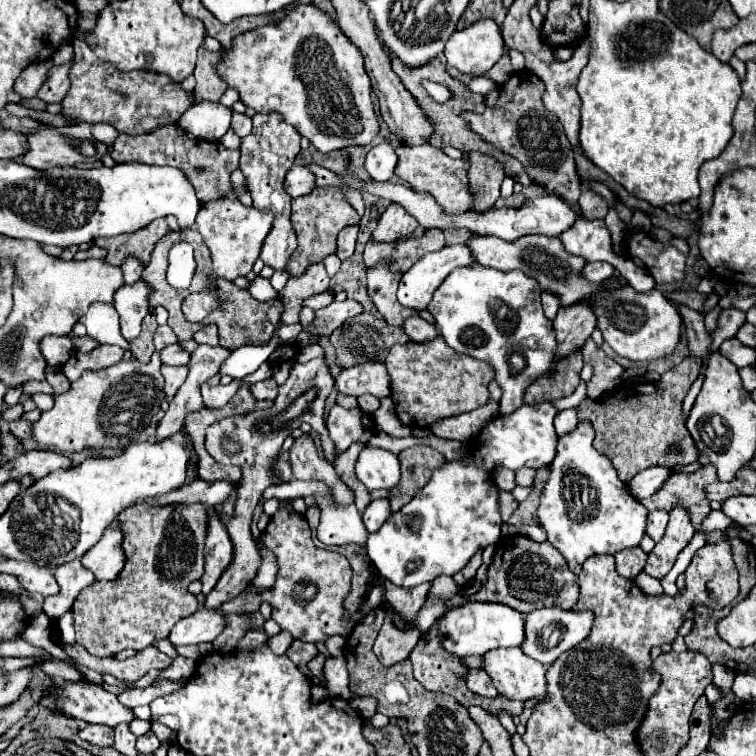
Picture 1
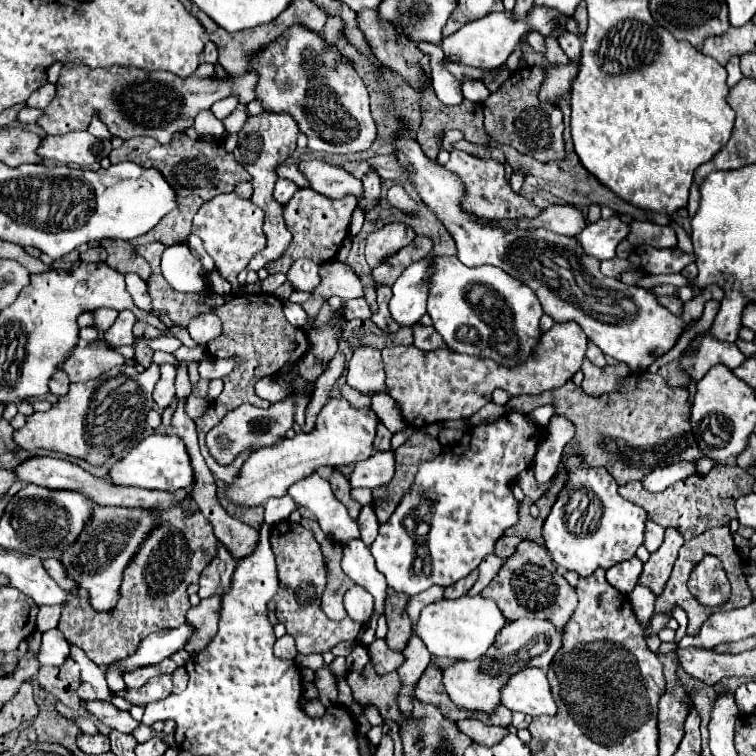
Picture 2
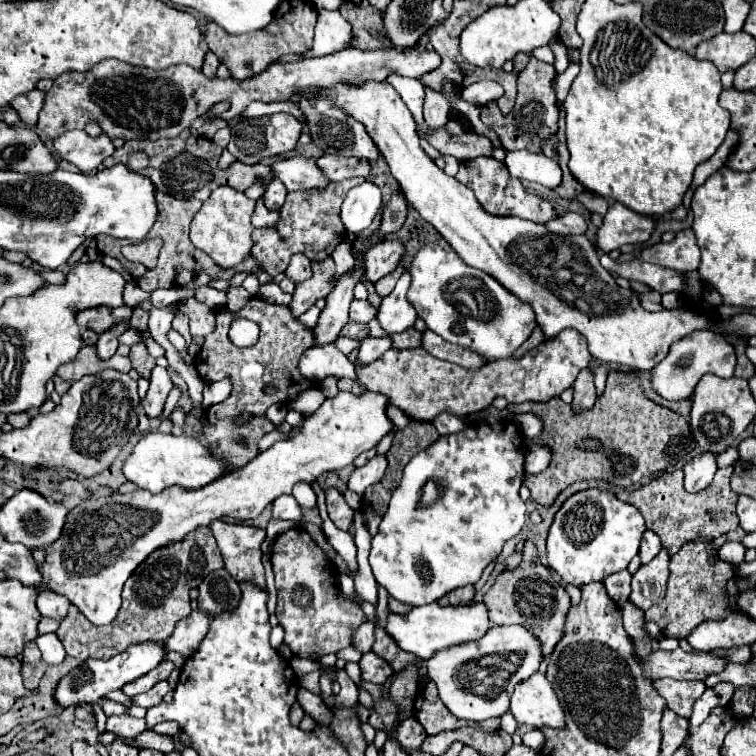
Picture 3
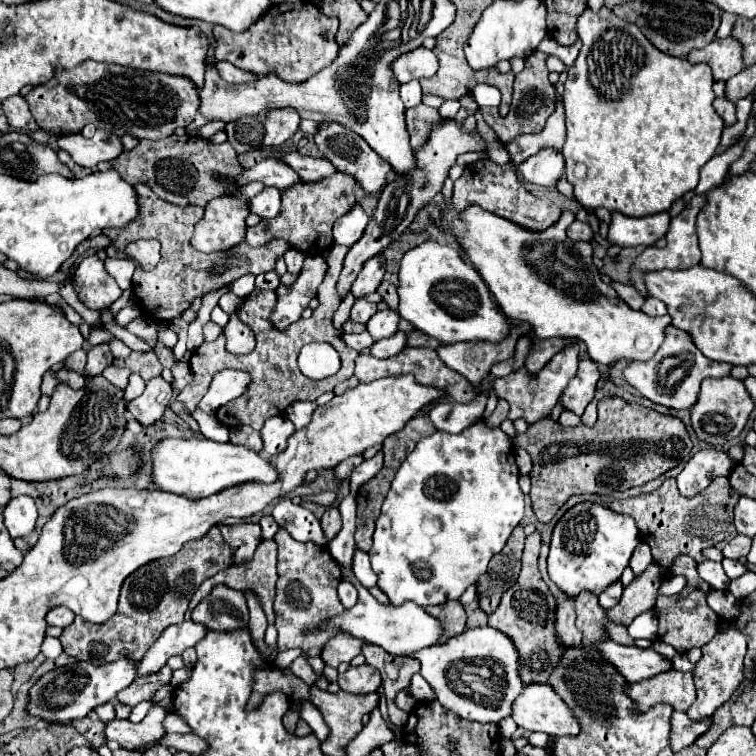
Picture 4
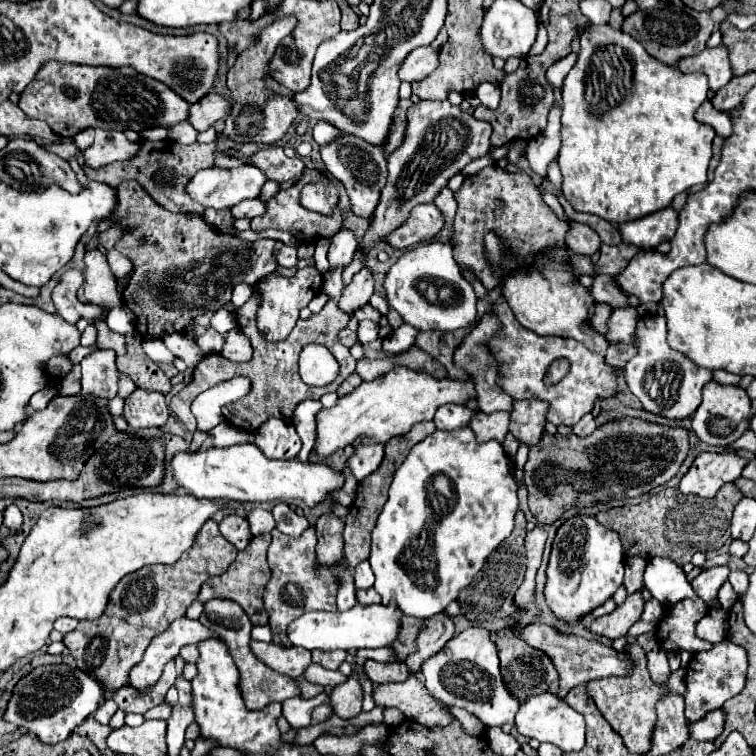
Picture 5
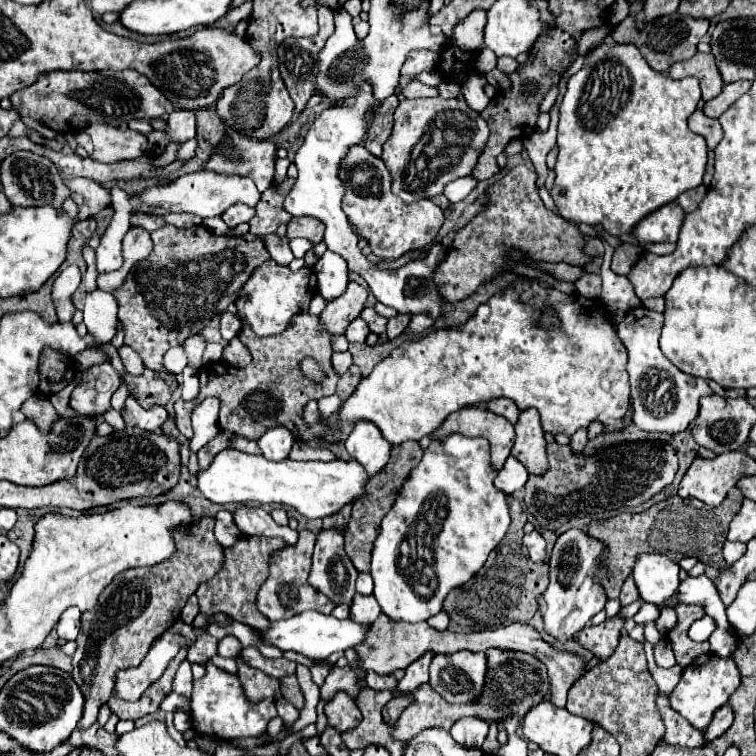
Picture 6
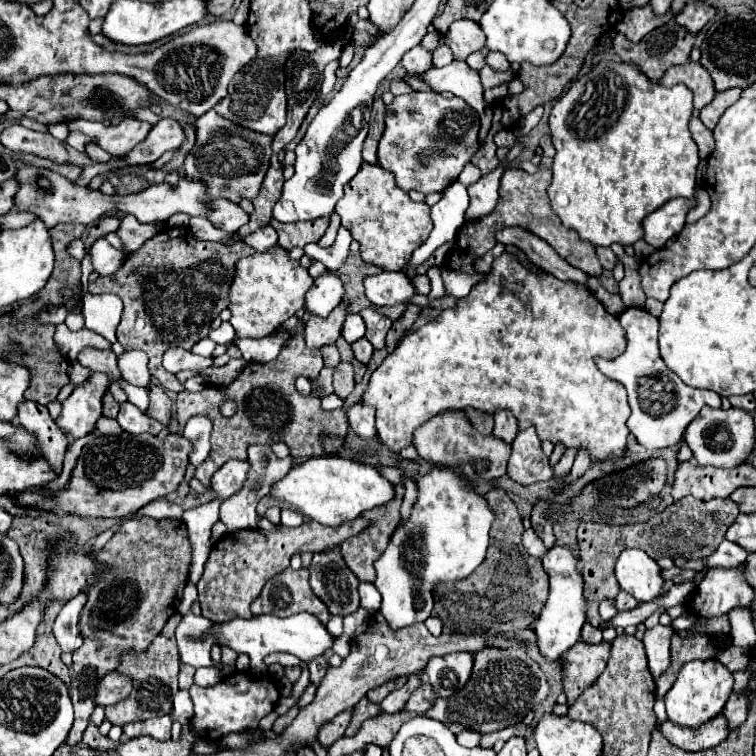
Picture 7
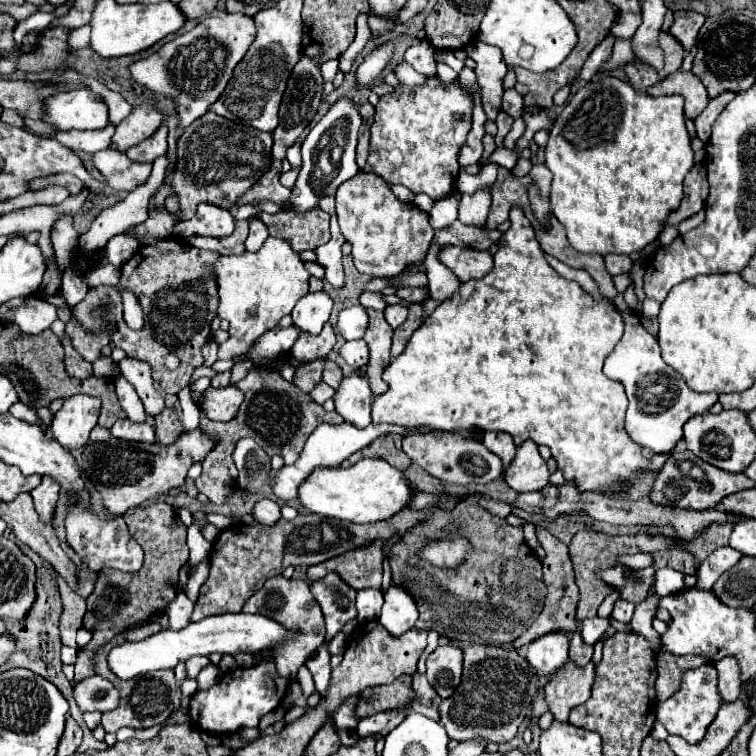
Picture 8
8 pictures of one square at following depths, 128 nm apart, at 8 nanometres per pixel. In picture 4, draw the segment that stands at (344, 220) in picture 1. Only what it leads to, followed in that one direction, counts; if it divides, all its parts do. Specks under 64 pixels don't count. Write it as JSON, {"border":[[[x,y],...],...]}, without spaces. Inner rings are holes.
{"border":[[[336,172],[332,176],[326,176],[318,182],[298,182],[292,188],[286,188],[282,192],[282,208],[280,214],[272,220],[260,220],[256,226],[248,228],[246,242],[250,246],[264,246],[272,238],[284,238],[290,242],[292,248],[304,252],[304,254],[324,254],[332,246],[332,226],[338,220],[338,216],[344,216],[352,210],[354,202],[354,186],[356,182],[352,176],[344,176],[342,172]]]}

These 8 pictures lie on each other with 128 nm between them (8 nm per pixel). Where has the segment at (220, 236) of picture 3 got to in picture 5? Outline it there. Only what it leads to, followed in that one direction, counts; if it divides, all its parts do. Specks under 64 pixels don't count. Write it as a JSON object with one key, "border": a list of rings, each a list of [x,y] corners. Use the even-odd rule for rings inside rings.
{"border":[[[206,210],[206,212],[204,212],[204,220],[206,220],[208,226],[212,226],[212,228],[218,230],[218,232],[226,232],[226,228],[234,224],[234,218],[232,218],[230,210],[222,210],[222,212]]]}

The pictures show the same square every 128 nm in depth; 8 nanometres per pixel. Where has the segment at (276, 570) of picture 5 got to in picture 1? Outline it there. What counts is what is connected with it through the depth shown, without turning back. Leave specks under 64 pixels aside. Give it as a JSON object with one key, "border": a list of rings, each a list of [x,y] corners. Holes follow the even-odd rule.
{"border":[[[282,502],[280,512],[276,512],[276,518],[272,518],[262,532],[262,544],[272,548],[280,566],[272,592],[256,592],[249,585],[234,600],[221,606],[220,610],[225,615],[253,613],[259,611],[260,602],[266,600],[274,608],[274,620],[282,626],[282,630],[288,630],[300,642],[318,644],[326,642],[326,638],[334,634],[348,638],[354,628],[354,622],[346,620],[342,610],[342,600],[350,590],[352,578],[348,560],[336,552],[320,550],[312,544],[308,522],[302,514],[292,510],[292,502]]]}

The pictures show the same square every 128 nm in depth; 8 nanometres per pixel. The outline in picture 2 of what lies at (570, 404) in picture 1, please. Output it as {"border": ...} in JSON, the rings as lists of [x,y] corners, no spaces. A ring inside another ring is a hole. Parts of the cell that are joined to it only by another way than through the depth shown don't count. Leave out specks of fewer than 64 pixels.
{"border":[[[552,404],[542,406],[542,408],[536,408],[536,410],[532,410],[532,412],[528,412],[526,416],[534,422],[534,424],[538,424],[540,428],[546,428],[548,426],[548,420],[550,420],[550,416],[554,414],[554,406]]]}

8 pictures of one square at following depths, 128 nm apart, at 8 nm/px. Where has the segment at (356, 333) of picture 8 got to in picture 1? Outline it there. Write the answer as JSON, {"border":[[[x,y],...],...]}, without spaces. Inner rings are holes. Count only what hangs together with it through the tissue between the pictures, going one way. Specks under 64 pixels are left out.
{"border":[[[466,244],[446,246],[438,252],[424,254],[408,272],[402,274],[398,284],[398,300],[404,308],[424,310],[432,300],[434,290],[444,282],[444,278],[460,266],[470,266],[474,260]]]}

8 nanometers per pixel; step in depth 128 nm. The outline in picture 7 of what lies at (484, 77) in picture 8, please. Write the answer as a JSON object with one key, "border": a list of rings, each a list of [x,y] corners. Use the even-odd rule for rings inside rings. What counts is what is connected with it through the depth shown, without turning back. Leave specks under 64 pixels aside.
{"border":[[[484,50],[484,58],[486,58],[486,64],[488,64],[492,70],[496,70],[496,72],[504,72],[504,70],[508,70],[508,68],[510,68],[508,60],[506,60],[504,56],[496,54],[496,52]]]}

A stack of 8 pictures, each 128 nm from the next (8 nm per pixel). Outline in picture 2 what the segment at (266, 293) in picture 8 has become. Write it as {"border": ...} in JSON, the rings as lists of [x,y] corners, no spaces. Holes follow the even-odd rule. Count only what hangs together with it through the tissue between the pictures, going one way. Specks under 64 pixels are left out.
{"border":[[[334,258],[320,266],[320,284],[310,292],[310,298],[300,306],[308,312],[310,318],[316,318],[324,300],[340,294],[342,294],[342,302],[348,302],[352,298],[362,298],[364,290],[352,266],[348,262],[340,262]]]}

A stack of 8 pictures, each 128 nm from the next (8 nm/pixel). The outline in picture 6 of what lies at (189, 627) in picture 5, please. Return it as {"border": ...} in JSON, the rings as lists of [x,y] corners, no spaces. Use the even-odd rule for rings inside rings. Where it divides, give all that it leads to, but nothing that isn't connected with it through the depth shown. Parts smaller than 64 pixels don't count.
{"border":[[[168,630],[164,636],[160,636],[160,640],[156,640],[156,644],[152,644],[148,656],[142,660],[138,668],[116,672],[114,694],[122,700],[130,702],[138,700],[144,694],[144,690],[162,676],[162,672],[166,670],[166,666],[170,664],[170,660],[176,656],[184,642],[186,640],[182,636],[174,636]],[[226,636],[218,644],[218,654],[224,654],[228,658],[236,658],[240,654],[240,650],[242,650],[242,644],[234,636]]]}

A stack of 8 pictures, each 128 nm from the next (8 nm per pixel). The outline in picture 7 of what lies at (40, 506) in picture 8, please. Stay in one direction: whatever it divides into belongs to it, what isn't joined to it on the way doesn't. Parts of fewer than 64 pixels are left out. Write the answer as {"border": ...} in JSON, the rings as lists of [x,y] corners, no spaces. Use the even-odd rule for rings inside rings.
{"border":[[[22,402],[18,406],[18,422],[24,424],[24,428],[36,432],[36,438],[40,438],[40,448],[44,448],[44,454],[48,454],[48,464],[56,474],[56,478],[62,472],[62,460],[68,448],[68,438],[64,432],[58,430],[56,422],[50,418],[46,406],[38,402]]]}

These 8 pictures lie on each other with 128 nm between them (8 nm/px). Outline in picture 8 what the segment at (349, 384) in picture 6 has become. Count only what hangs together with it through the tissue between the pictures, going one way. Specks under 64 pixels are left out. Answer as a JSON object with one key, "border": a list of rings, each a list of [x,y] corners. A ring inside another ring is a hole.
{"border":[[[326,360],[324,362],[324,370],[322,370],[322,380],[336,390],[338,384],[340,384],[340,380],[342,380],[342,370],[334,362]]]}

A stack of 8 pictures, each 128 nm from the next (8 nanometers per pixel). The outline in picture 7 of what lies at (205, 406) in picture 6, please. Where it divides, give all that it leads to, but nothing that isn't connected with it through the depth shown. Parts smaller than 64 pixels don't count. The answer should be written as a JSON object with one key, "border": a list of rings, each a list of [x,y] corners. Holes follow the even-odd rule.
{"border":[[[194,416],[182,428],[182,434],[194,444],[194,452],[190,456],[190,464],[194,468],[198,468],[206,460],[206,456],[210,452],[210,432],[212,432],[210,426],[212,424],[210,424],[210,420],[206,416]]]}

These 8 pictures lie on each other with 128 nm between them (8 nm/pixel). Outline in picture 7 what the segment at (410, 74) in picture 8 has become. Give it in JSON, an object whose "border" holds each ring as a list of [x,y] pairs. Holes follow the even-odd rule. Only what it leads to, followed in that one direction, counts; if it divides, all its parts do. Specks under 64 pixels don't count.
{"border":[[[454,60],[452,64],[444,66],[444,68],[430,68],[428,72],[418,74],[418,78],[422,82],[426,82],[434,92],[452,92],[454,96],[466,100],[478,112],[478,116],[480,116],[478,144],[482,146],[482,142],[490,130],[492,108],[484,100],[484,90],[480,84],[478,70],[472,70],[466,62]]]}

